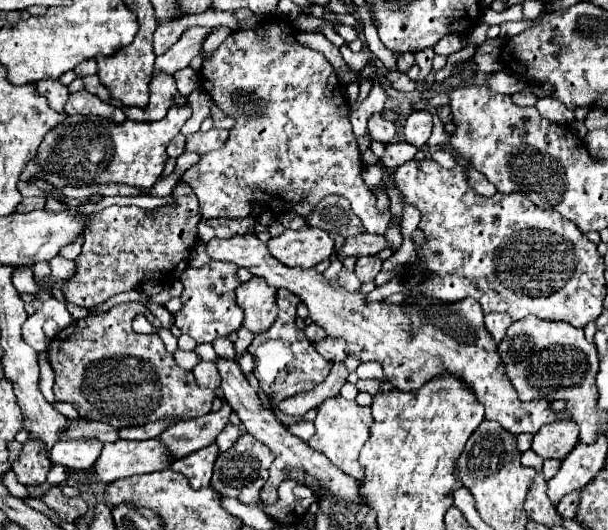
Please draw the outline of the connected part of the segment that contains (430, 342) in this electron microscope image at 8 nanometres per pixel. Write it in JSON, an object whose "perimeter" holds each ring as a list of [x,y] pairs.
{"perimeter":[[[251,233],[229,239],[213,239],[207,243],[207,253],[215,261],[229,261],[239,267],[247,267],[253,275],[263,277],[267,285],[275,289],[289,289],[307,305],[313,323],[323,327],[329,337],[345,339],[349,355],[355,355],[361,361],[381,363],[384,377],[358,380],[356,387],[359,391],[375,395],[380,392],[380,384],[384,381],[391,381],[399,391],[415,391],[433,377],[451,373],[457,375],[473,391],[477,401],[485,405],[485,419],[499,421],[509,433],[533,435],[541,429],[541,425],[569,417],[565,411],[553,415],[549,401],[545,399],[525,403],[517,399],[517,391],[513,385],[509,385],[509,381],[505,381],[505,373],[501,373],[497,343],[489,337],[489,333],[485,333],[483,309],[471,297],[451,305],[423,297],[419,297],[415,303],[407,301],[403,305],[365,303],[363,293],[347,293],[341,285],[331,285],[325,281],[315,269],[289,269],[281,265],[269,255],[267,245]]]}

